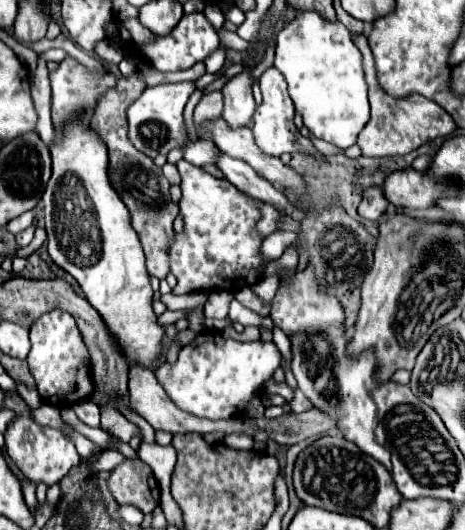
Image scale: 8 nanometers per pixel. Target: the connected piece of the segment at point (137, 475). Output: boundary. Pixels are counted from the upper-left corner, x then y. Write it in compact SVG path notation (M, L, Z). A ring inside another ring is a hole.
M125 458L107 478L107 488L119 506L131 504L143 514L151 514L159 506L159 484L149 464L141 458Z

